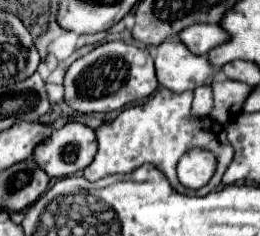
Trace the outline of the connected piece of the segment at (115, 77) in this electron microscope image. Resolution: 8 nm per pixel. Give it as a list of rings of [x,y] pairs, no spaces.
[[[124,41],[102,43],[68,67],[64,87],[66,87],[64,99],[76,113],[118,111],[124,105],[140,101],[156,91],[158,81],[154,73],[154,59],[146,51],[146,47],[136,43]]]

